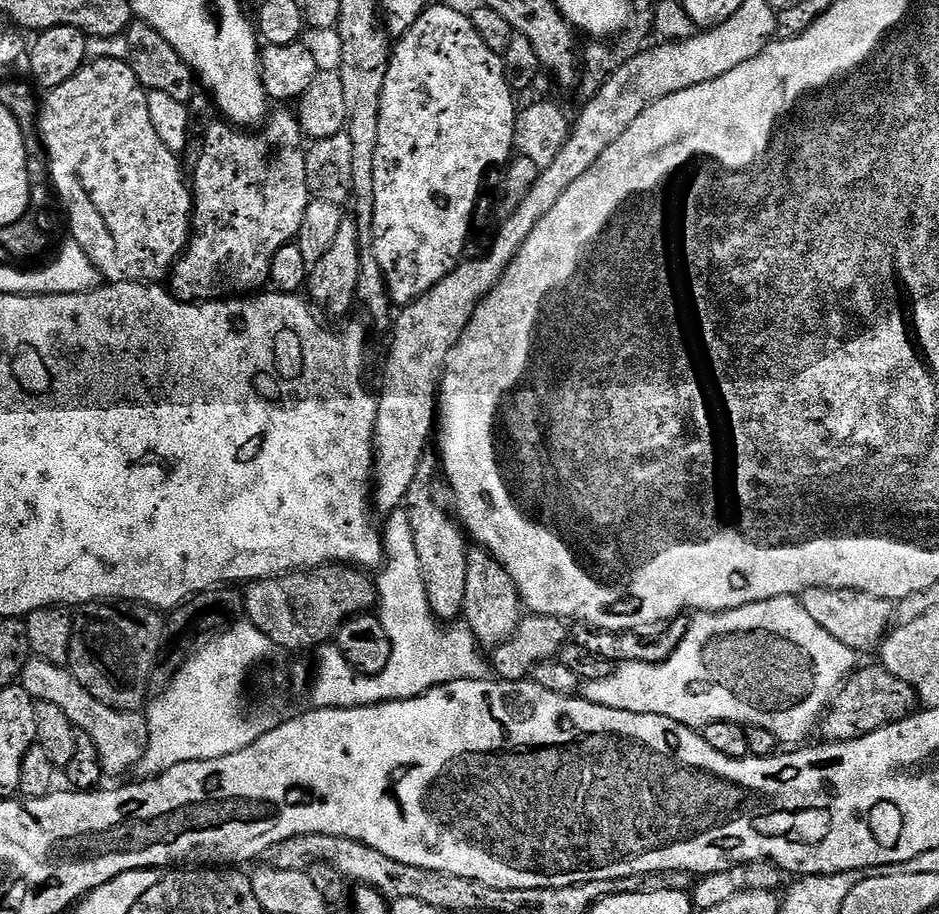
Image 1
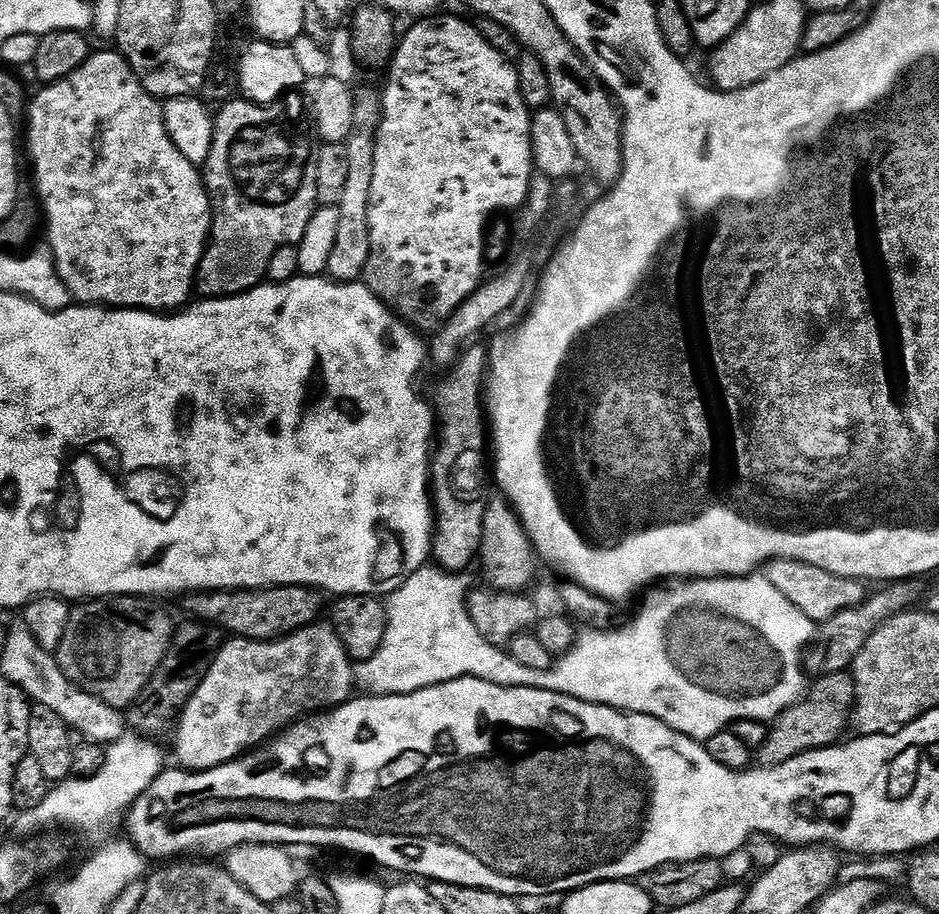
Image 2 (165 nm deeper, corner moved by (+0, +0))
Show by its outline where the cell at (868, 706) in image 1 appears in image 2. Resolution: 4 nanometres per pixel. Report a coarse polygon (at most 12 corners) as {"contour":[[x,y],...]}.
{"contour":[[847,671],[825,672],[768,724],[765,768],[831,748],[856,702]]}

